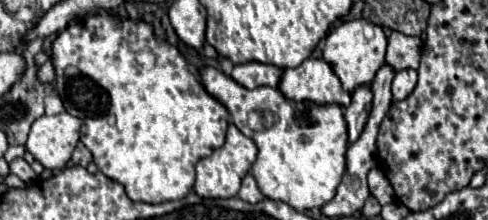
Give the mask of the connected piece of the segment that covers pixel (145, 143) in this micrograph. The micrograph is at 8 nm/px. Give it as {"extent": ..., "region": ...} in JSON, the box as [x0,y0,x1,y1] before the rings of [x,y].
{"extent":[52,16,228,204],"region":[[[84,16],[76,22],[72,22],[66,30],[62,30],[58,34],[58,38],[52,44],[52,64],[56,70],[56,92],[58,96],[64,100],[64,108],[68,114],[82,118],[82,132],[80,132],[80,140],[82,144],[92,152],[94,156],[94,164],[100,168],[100,172],[116,182],[120,182],[126,188],[126,194],[130,200],[134,202],[148,202],[148,204],[160,204],[160,202],[170,202],[170,200],[178,200],[184,198],[192,186],[194,186],[194,166],[200,158],[206,158],[212,154],[212,150],[220,148],[224,144],[226,138],[226,128],[228,128],[228,110],[216,100],[212,98],[204,86],[200,84],[198,76],[192,74],[186,68],[186,58],[170,44],[166,42],[158,42],[154,38],[152,26],[140,20],[122,20],[118,16]]]}

